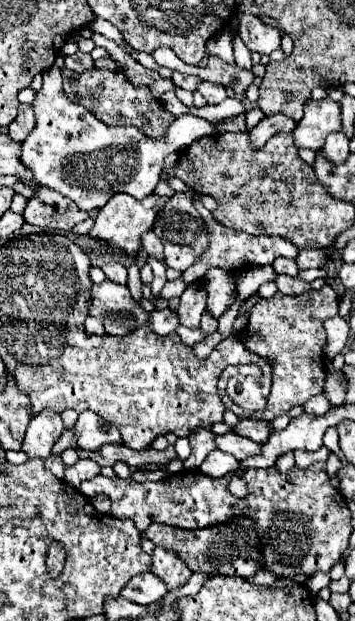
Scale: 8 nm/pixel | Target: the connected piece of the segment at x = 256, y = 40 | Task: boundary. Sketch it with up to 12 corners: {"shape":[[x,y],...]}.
{"shape":[[238,17],[238,33],[252,53],[270,55],[281,34],[258,17]]}

